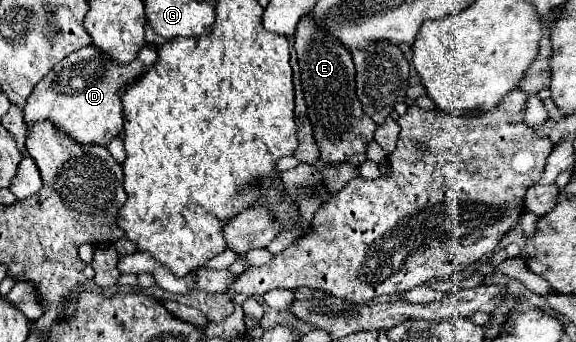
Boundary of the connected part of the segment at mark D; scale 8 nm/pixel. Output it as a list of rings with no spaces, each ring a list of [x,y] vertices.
[[[145,44],[137,58],[127,64],[117,64],[107,58],[95,46],[85,46],[69,54],[63,62],[53,66],[53,70],[35,86],[33,94],[25,104],[25,122],[51,120],[63,132],[67,132],[75,142],[81,144],[101,144],[107,146],[111,138],[121,132],[121,94],[131,82],[143,76],[157,60],[157,46]]]

